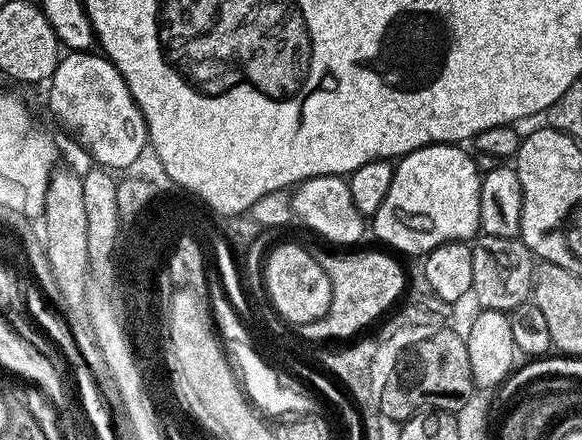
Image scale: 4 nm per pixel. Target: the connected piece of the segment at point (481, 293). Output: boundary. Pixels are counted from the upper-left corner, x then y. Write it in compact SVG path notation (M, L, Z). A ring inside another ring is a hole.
M481 234L472 245L471 281L473 298L480 309L513 312L529 302L535 281L536 257L518 237Z

